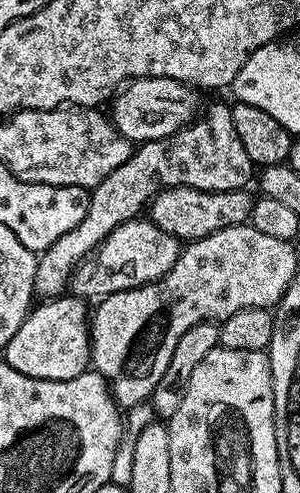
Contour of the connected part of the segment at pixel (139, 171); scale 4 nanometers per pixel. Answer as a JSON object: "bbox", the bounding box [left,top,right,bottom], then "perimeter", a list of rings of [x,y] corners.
{"bbox":[34,103,254,298],"perimeter":[[[226,103],[216,104],[204,120],[197,119],[185,128],[179,128],[172,136],[145,140],[133,151],[132,157],[118,170],[114,170],[88,197],[86,218],[74,226],[54,246],[39,253],[34,274],[34,293],[40,298],[65,295],[76,268],[88,260],[100,244],[118,226],[141,215],[151,205],[157,194],[166,188],[187,186],[207,192],[229,192],[247,185],[254,165],[234,130],[232,109]]]}

